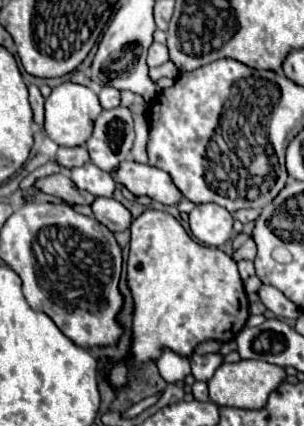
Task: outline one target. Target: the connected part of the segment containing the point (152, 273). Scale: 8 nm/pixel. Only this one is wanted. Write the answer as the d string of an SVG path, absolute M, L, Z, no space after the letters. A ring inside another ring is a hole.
M143 211L137 219L131 221L131 241L127 257L127 285L133 295L133 335L129 357L121 361L99 359L99 373L109 381L111 387L121 389L127 385L127 373L131 367L157 361L163 349L171 349L177 355L189 357L193 349L203 341L231 341L245 325L249 317L249 301L237 271L237 263L217 247L205 247L193 241L183 225L165 211Z

